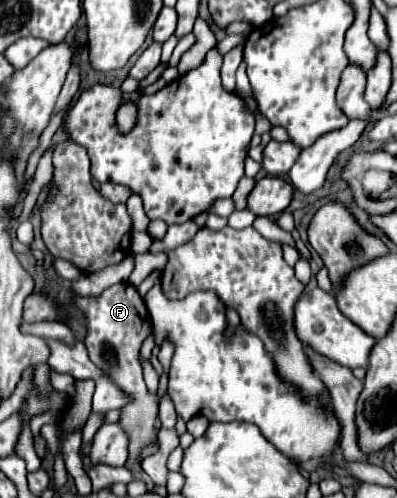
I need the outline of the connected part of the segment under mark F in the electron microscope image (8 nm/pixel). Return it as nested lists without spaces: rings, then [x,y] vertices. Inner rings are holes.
[[[117,283],[105,289],[99,297],[75,297],[73,305],[81,313],[85,327],[85,347],[89,359],[129,397],[129,403],[119,409],[119,425],[129,437],[129,459],[125,467],[135,479],[143,479],[141,451],[157,441],[155,423],[159,419],[159,397],[151,393],[143,381],[139,349],[151,331],[151,317],[147,313],[145,301],[139,297],[131,283]]]

